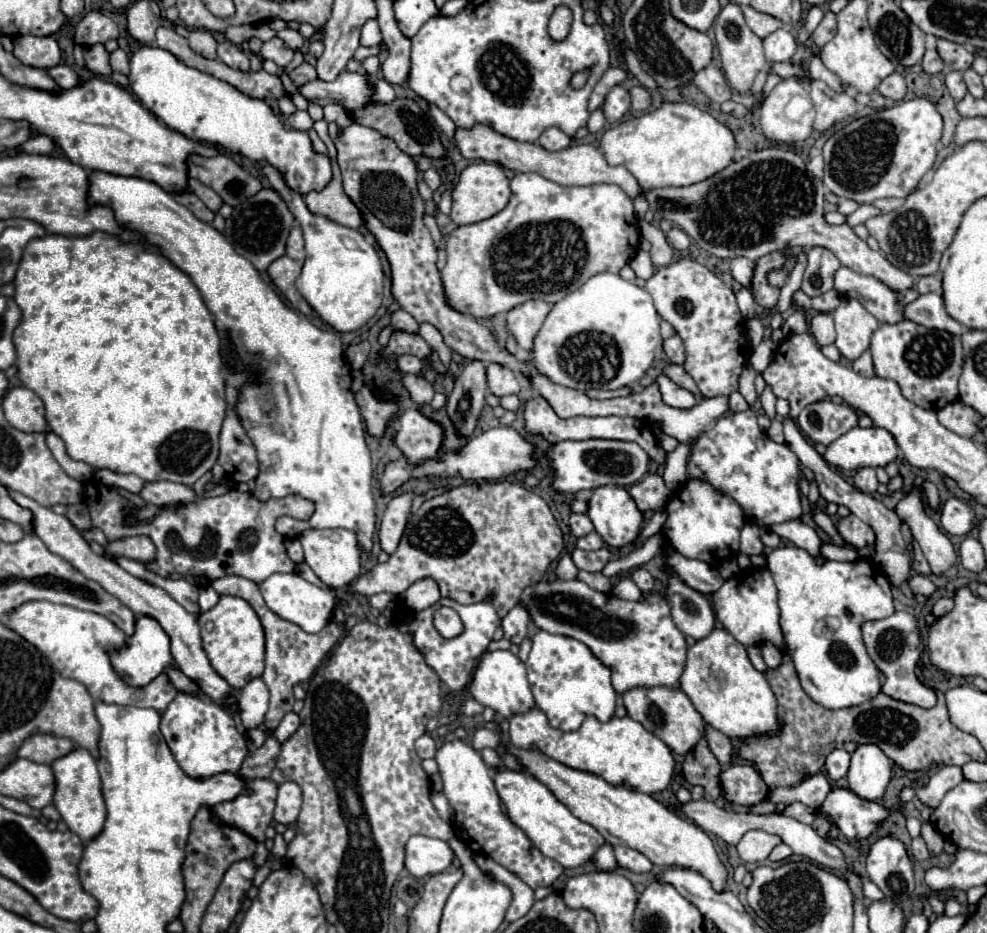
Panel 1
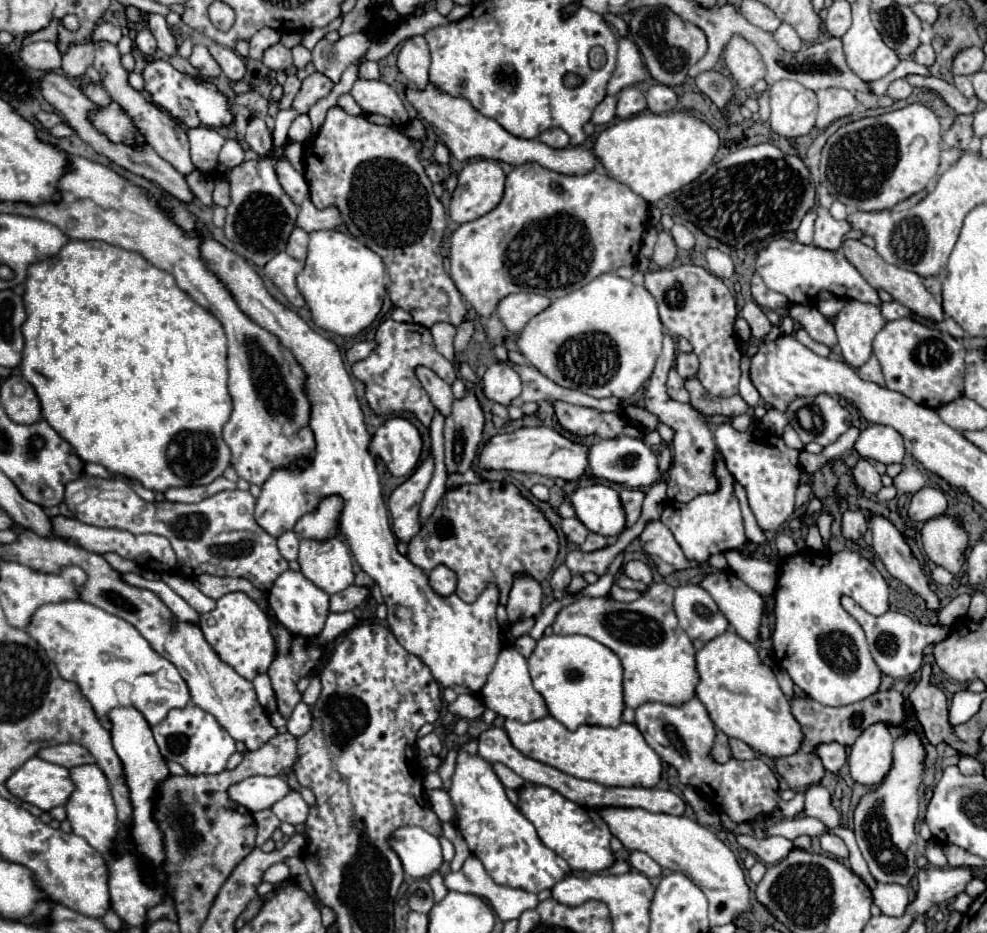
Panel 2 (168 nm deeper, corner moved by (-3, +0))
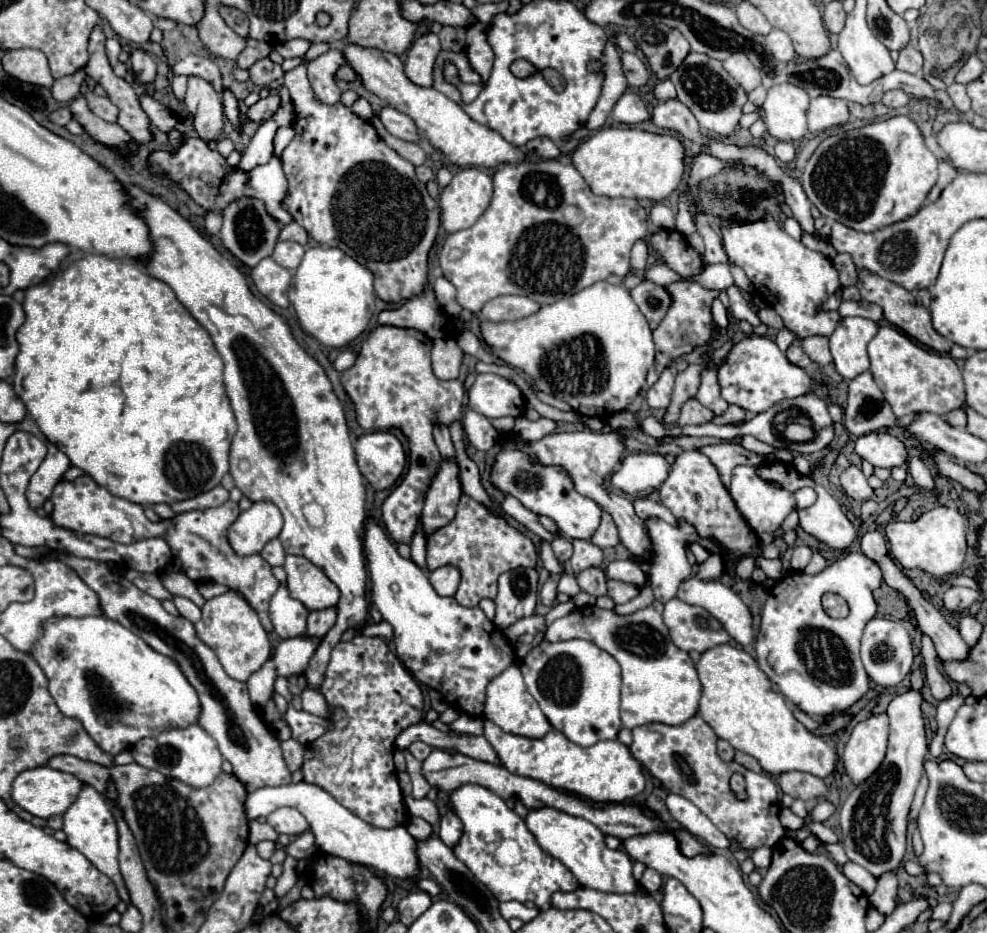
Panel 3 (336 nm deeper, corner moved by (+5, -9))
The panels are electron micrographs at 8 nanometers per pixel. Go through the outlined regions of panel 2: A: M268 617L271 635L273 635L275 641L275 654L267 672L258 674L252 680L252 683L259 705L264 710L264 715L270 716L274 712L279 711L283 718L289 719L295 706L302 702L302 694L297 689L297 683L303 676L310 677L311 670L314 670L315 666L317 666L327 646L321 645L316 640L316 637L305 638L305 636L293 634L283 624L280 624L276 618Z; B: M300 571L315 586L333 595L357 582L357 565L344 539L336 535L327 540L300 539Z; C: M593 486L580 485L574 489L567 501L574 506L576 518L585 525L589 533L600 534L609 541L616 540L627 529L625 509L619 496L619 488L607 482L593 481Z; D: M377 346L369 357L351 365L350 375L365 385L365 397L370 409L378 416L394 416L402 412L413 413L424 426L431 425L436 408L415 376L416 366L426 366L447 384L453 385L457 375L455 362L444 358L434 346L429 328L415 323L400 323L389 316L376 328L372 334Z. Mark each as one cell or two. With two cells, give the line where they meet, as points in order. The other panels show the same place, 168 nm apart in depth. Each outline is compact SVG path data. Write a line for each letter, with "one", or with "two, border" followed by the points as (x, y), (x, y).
A: two, border (266, 672), (270, 686), (274, 691), (277, 710)
B: one
C: one
D: one

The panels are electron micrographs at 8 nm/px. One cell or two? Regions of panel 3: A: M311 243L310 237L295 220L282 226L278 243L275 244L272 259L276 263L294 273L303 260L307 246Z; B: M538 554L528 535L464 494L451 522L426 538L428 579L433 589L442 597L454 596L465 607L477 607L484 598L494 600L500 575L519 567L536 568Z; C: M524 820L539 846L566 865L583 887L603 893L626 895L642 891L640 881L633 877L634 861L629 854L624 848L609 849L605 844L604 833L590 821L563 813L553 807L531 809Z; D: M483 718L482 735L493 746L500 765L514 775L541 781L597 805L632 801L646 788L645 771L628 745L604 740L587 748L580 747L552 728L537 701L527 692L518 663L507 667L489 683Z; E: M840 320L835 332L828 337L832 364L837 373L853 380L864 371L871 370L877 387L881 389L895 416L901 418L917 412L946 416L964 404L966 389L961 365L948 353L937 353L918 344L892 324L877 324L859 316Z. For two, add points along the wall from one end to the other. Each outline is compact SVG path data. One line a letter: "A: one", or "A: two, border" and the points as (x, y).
A: two, border (278, 240), (293, 240), (306, 247)
B: two, border (428, 572), (444, 564), (454, 566), (460, 573), (460, 581), (454, 596)
C: one
D: two, border (484, 719), (492, 720), (505, 732), (530, 738), (540, 738), (549, 730), (552, 730)
E: two, border (880, 324), (867, 346), (870, 369)

